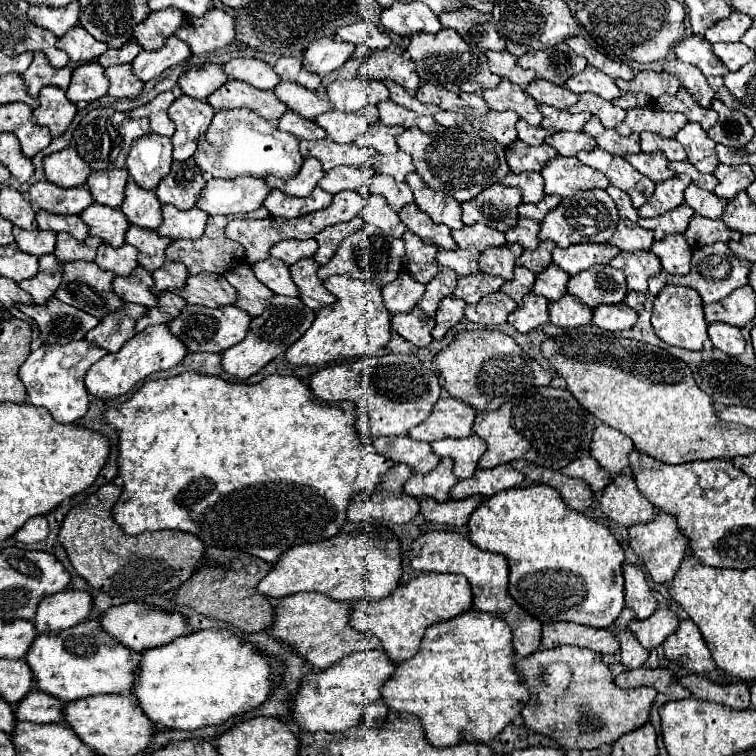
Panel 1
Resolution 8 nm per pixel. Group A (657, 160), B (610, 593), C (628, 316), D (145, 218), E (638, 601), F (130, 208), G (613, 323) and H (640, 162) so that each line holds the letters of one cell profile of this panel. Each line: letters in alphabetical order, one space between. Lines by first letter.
A H
B
C G
D F
E

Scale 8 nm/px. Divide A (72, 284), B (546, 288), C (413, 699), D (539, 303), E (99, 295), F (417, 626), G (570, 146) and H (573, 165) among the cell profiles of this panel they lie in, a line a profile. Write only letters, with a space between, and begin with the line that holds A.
A E
B
C
D
F
G
H

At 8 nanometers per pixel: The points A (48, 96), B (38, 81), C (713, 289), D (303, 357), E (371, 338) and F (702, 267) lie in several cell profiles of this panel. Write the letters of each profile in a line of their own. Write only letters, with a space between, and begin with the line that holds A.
A
B
C F
D E

